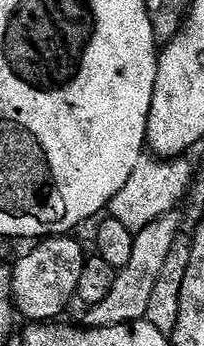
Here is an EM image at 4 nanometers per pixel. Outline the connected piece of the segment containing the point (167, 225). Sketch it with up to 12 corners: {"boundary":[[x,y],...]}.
{"boundary":[[182,213],[163,214],[133,238],[131,262],[84,323],[144,320],[155,282],[180,233]]}

